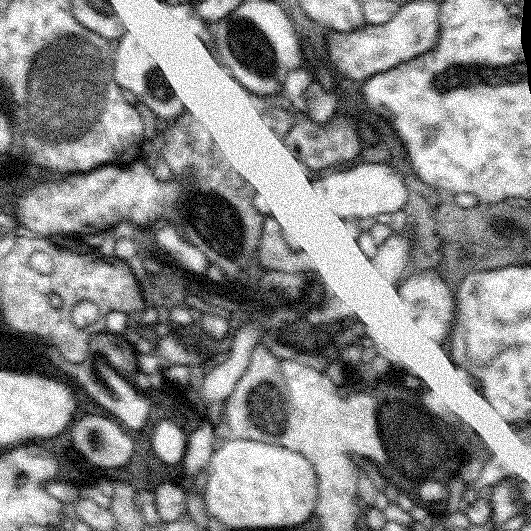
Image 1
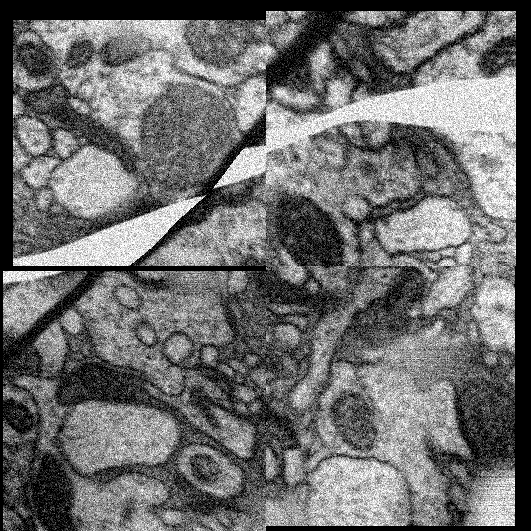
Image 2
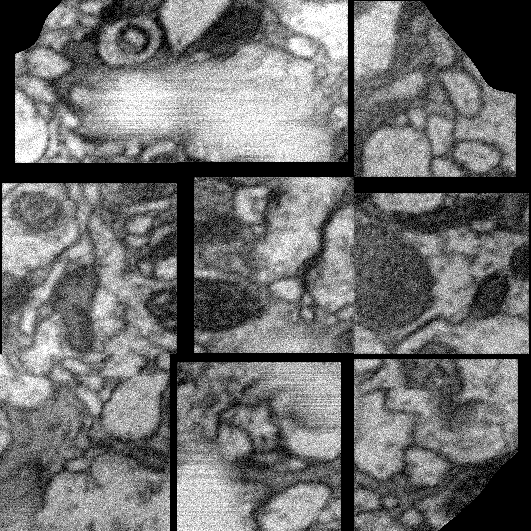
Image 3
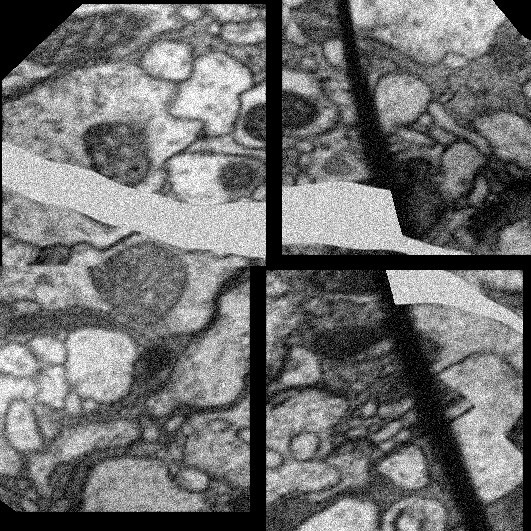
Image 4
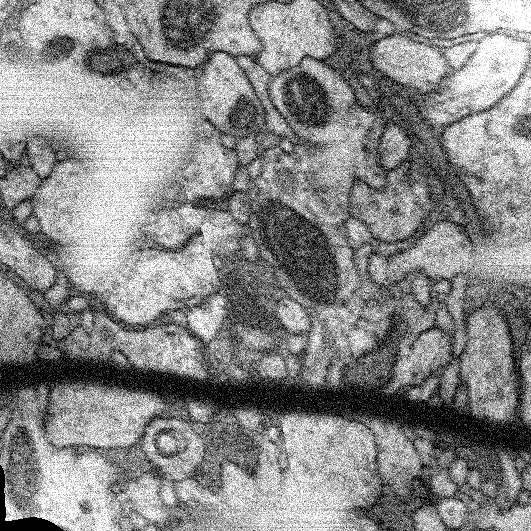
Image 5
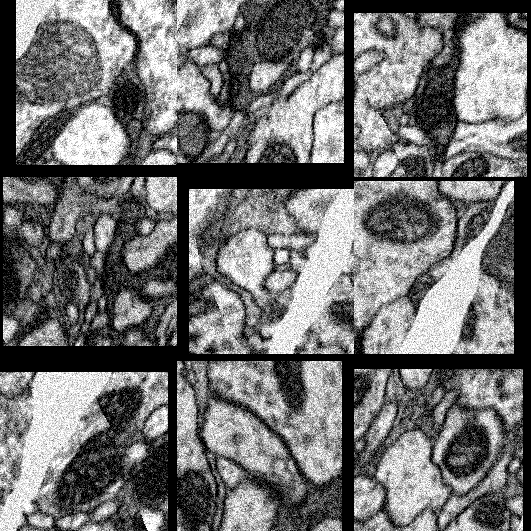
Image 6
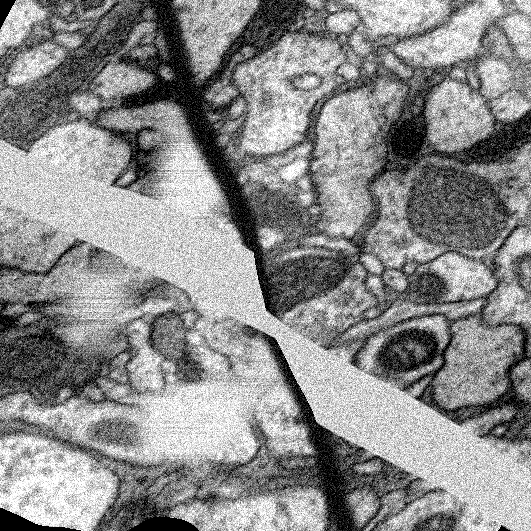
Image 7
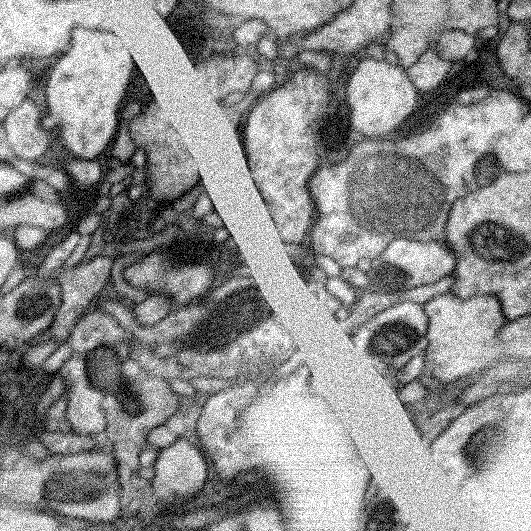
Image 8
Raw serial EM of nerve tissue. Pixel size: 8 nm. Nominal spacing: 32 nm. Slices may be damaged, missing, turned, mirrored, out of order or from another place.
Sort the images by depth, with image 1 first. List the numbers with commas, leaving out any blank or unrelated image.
1, 2, 3, 4, 5, 6, 7, 8

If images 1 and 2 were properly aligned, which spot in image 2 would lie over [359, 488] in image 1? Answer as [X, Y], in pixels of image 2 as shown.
[450, 496]

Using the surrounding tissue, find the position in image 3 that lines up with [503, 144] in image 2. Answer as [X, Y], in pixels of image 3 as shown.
[152, 515]

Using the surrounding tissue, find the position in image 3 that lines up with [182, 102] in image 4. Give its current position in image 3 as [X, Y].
[412, 427]

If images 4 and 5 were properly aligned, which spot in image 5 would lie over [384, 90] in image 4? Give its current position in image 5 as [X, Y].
[435, 237]

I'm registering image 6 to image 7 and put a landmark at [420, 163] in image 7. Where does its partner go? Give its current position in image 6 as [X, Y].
[101, 84]

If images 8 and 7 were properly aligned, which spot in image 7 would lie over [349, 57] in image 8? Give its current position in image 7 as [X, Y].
[436, 76]

